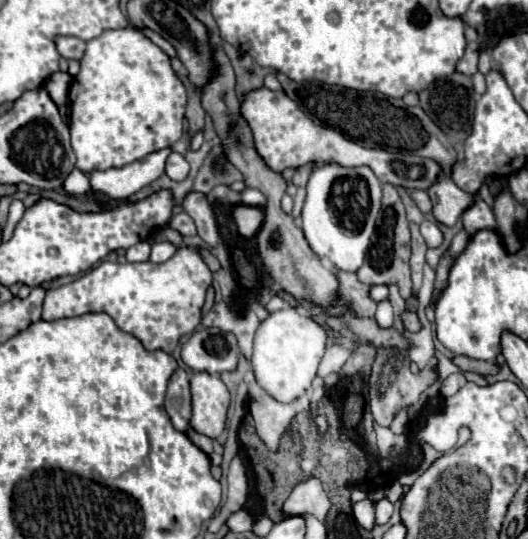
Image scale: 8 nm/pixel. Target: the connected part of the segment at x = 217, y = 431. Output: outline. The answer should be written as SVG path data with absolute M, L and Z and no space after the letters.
M193 373L193 417L191 427L211 439L217 439L225 429L225 417L229 407L229 391L219 375Z

